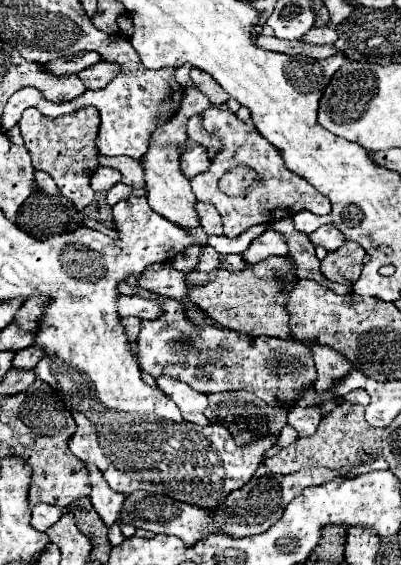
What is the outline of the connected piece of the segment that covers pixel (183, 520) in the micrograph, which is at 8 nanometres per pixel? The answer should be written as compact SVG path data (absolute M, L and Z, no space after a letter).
M262 463L256 471L256 475L252 477L252 481L248 485L244 485L238 491L232 491L226 501L214 509L214 511L206 511L206 509L198 509L194 505L186 505L180 501L174 501L168 495L156 495L156 493L148 493L148 491L134 491L130 495L126 495L124 505L122 505L122 513L120 513L120 523L128 523L134 525L136 529L146 529L152 533L166 533L166 535L176 535L180 537L186 545L194 545L196 541L200 541L202 537L206 537L206 533L226 533L230 537L248 537L248 535L258 535L268 531L284 513L284 507L298 497L306 487L312 485L322 485L338 475L345 475L353 468L359 465L344 466L338 471L332 473L332 469L300 469L296 473L290 475L276 475L270 473L270 469Z

